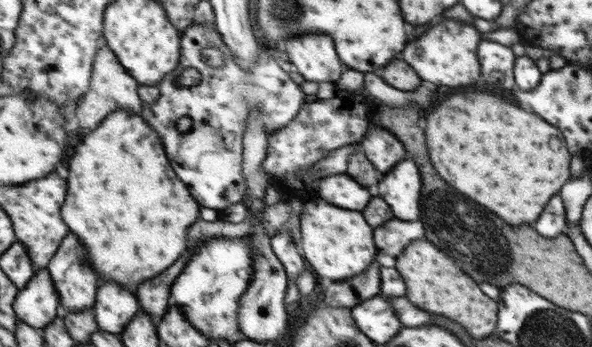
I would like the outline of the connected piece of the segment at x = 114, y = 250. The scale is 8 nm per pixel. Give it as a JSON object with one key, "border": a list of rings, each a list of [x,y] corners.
{"border":[[[135,111],[113,112],[105,120],[103,128],[97,128],[79,146],[77,156],[71,160],[71,196],[63,216],[87,244],[91,262],[99,268],[99,274],[111,276],[125,288],[135,288],[145,280],[151,280],[171,268],[189,250],[189,230],[201,218],[202,204],[191,194],[189,186],[177,176],[161,134]]]}

